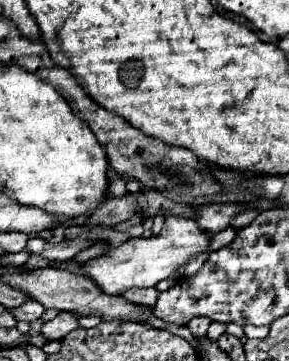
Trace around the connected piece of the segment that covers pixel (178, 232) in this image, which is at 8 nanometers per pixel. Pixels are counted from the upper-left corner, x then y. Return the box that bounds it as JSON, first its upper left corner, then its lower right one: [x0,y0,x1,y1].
[85,215,213,295]

